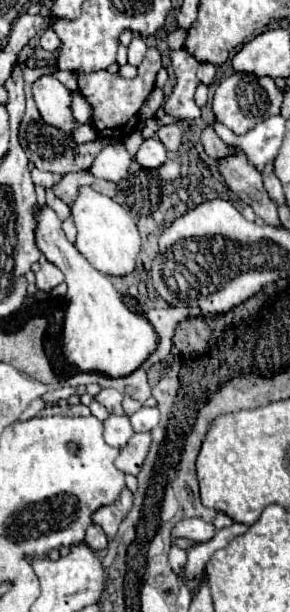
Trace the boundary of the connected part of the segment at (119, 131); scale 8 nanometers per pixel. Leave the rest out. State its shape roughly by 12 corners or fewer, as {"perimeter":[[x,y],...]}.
{"perimeter":[[149,48],[135,78],[81,72],[79,92],[101,138],[125,140],[155,88],[161,54]]}

